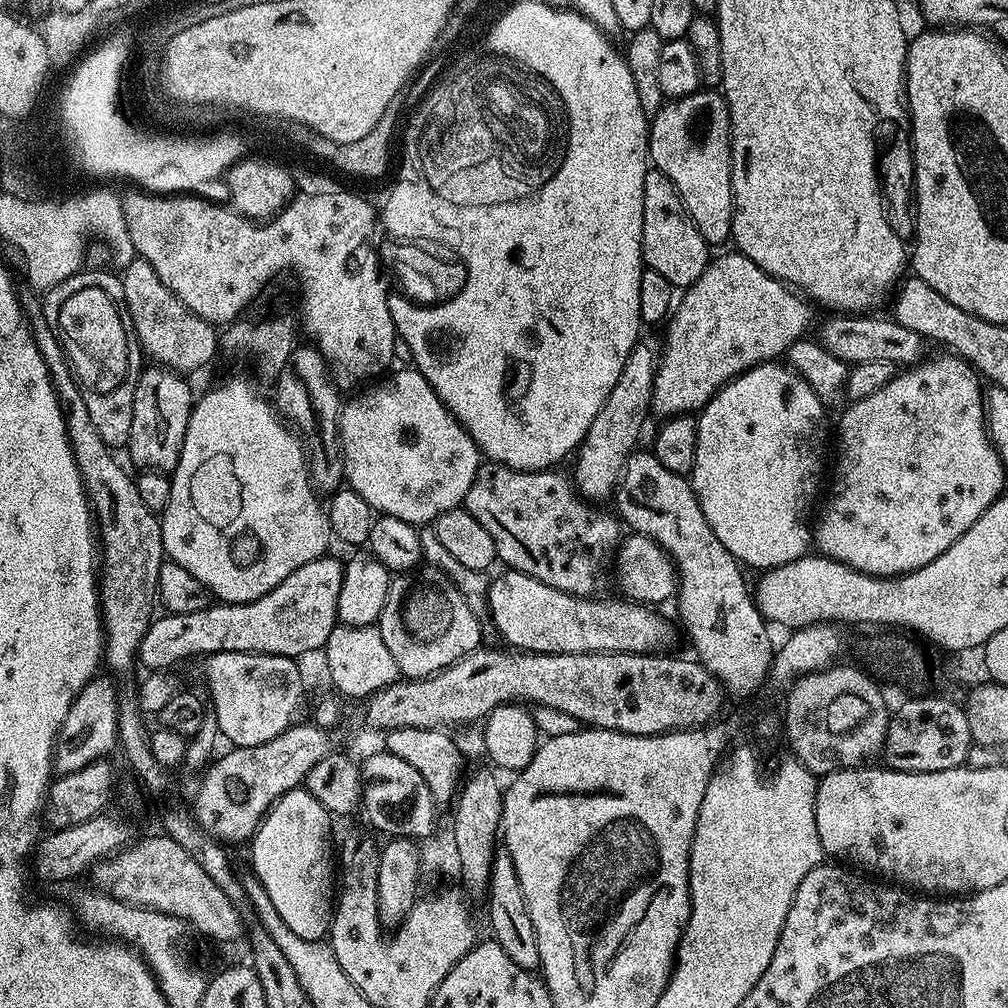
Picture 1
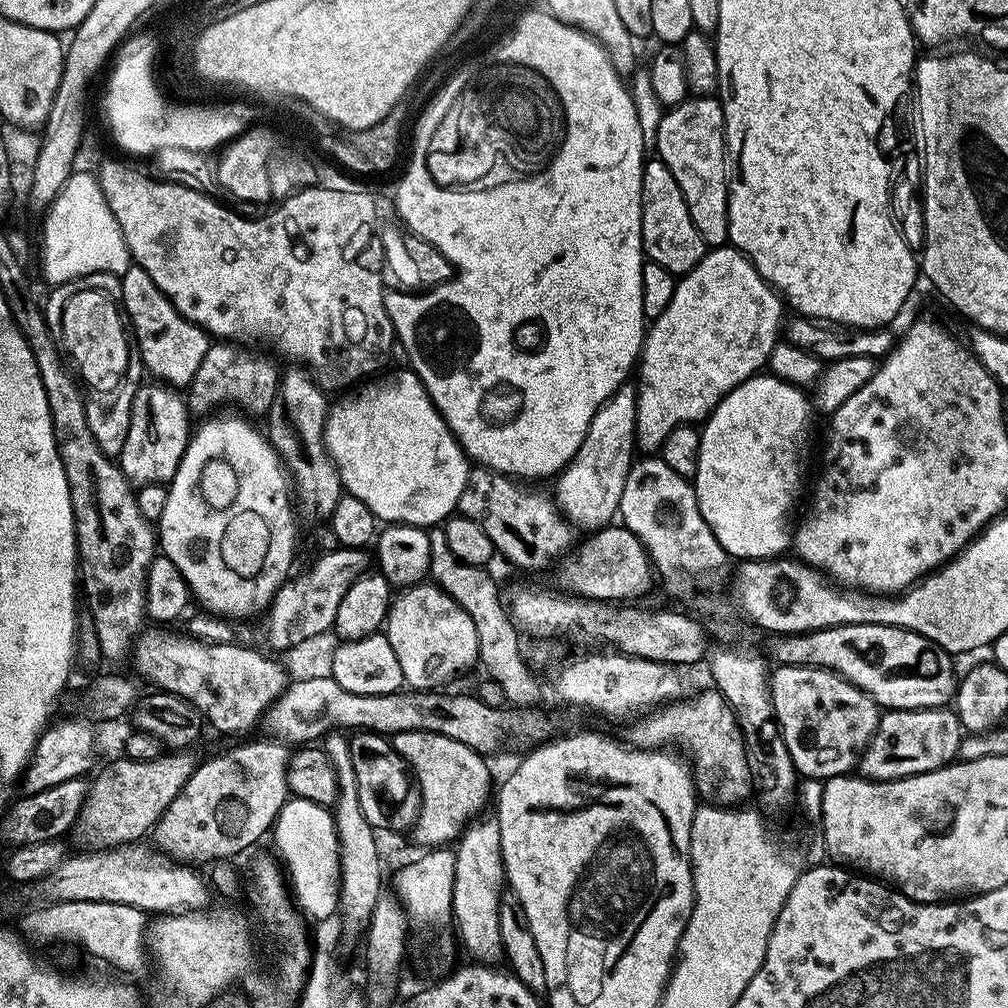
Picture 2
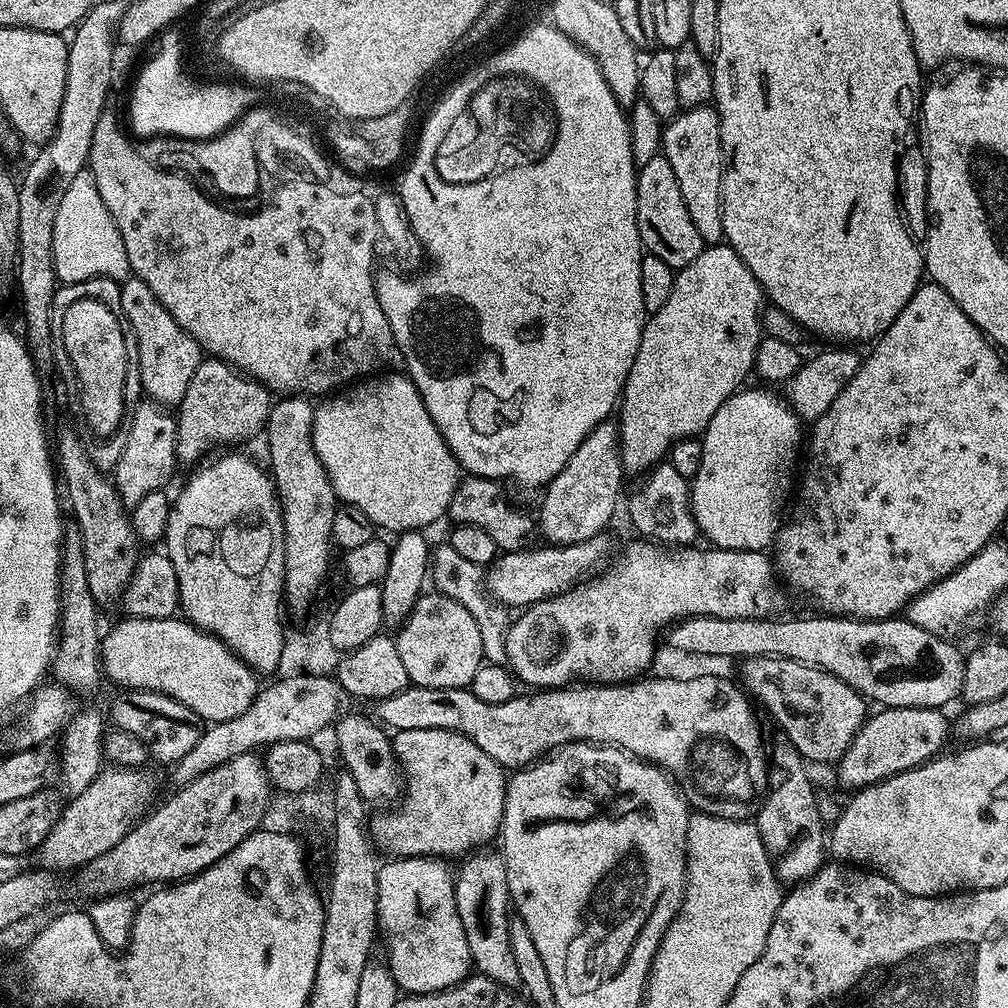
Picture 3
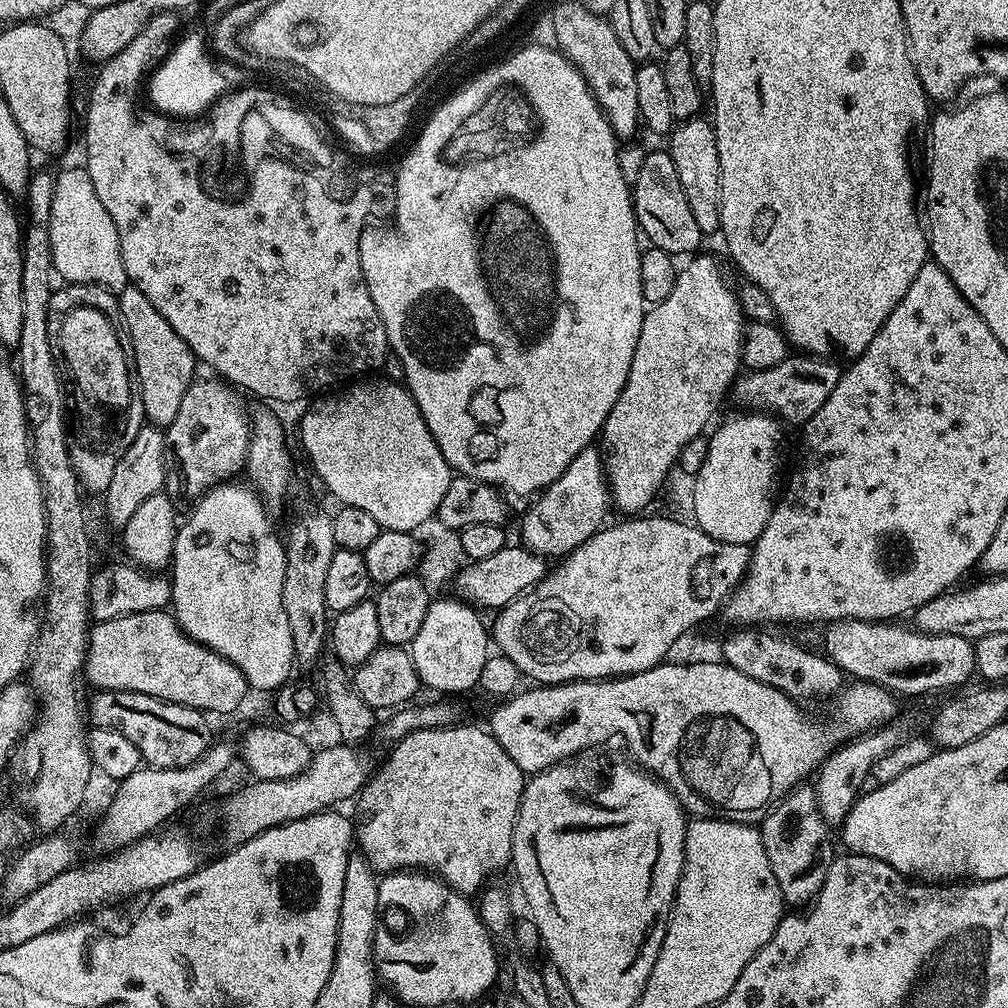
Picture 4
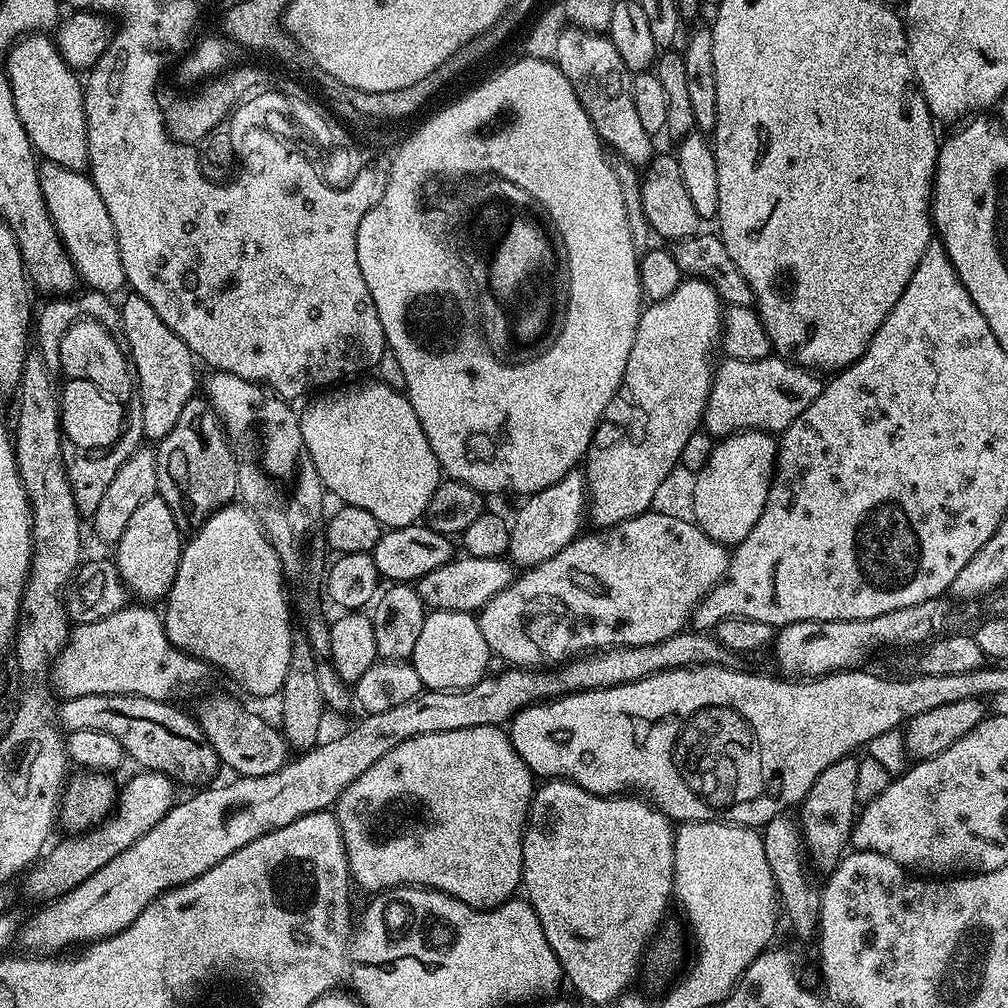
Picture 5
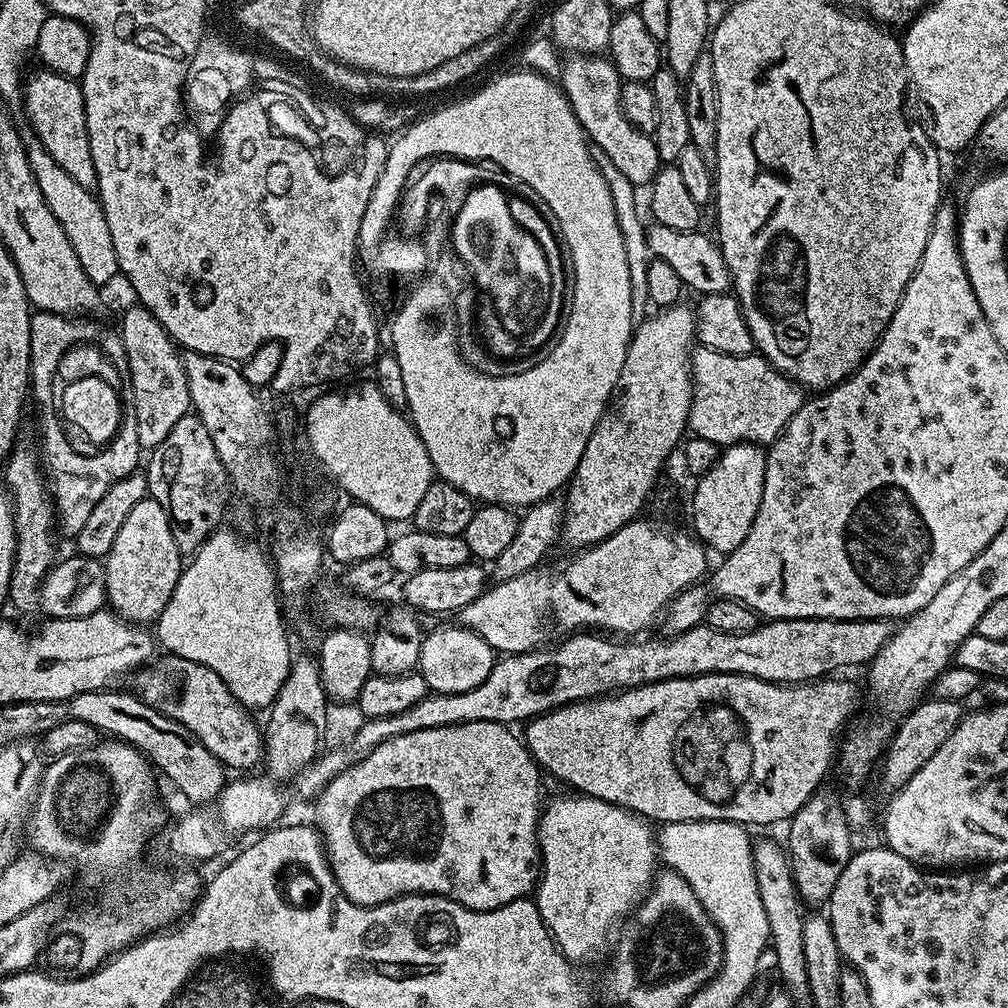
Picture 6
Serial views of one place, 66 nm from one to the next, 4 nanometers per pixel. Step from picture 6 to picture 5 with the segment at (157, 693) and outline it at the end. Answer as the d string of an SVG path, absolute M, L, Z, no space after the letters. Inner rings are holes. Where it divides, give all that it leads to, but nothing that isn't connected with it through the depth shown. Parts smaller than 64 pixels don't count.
M208 696L194 712L200 728L206 734L210 746L218 754L225 769L233 768L236 776L261 776L274 774L290 759L288 741L275 723L267 724L256 712L239 704L232 696Z

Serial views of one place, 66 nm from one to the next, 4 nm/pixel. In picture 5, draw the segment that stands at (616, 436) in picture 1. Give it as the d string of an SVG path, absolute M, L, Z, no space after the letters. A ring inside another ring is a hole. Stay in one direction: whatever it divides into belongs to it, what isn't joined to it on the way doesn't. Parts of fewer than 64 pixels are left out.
M580 470L567 472L558 482L554 482L554 486L546 486L546 490L533 492L521 503L524 505L517 510L516 517L511 517L508 529L507 559L517 569L523 570L546 562L546 558L554 558L554 554L558 554L558 550L570 546L570 542L581 535L583 528L580 527L586 524L586 505L589 499L588 485L585 484L584 473Z

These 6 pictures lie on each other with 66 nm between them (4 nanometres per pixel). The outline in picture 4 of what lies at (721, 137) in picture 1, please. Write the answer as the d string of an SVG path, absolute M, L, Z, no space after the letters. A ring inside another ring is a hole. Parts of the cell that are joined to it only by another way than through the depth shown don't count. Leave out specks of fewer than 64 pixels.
M693 118L677 123L666 140L666 151L674 158L674 167L678 170L678 182L682 182L682 190L686 194L686 202L690 202L690 210L694 214L694 222L698 222L701 234L720 232L720 163L718 162L718 142L716 130L711 119Z

